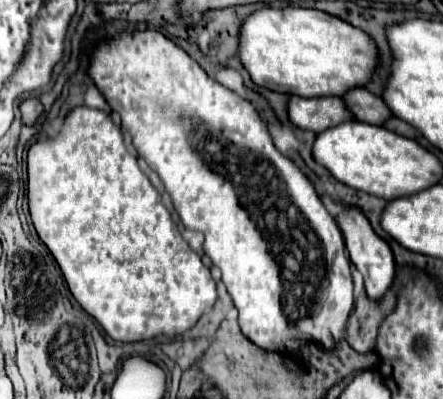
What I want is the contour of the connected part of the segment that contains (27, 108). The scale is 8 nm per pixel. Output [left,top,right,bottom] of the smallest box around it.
[21,98,43,126]

